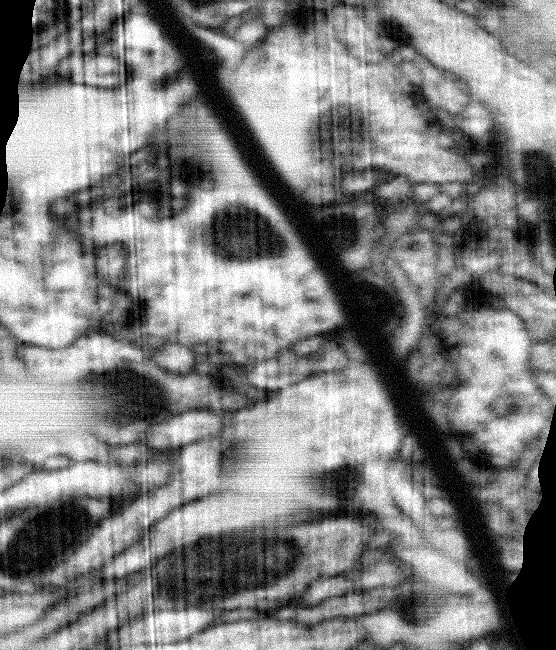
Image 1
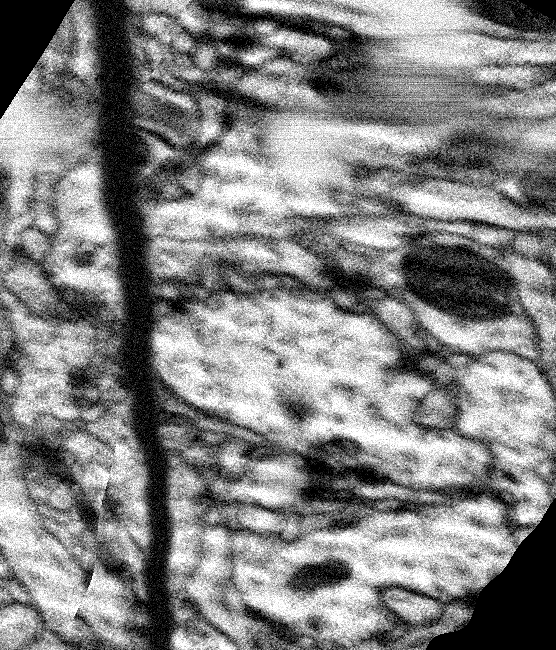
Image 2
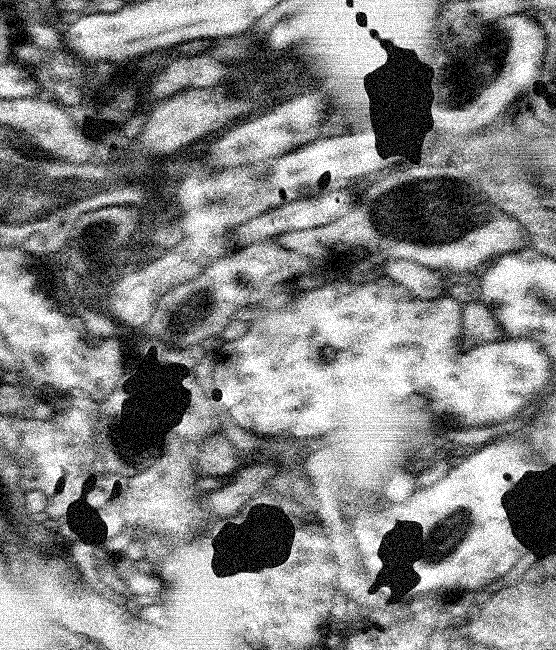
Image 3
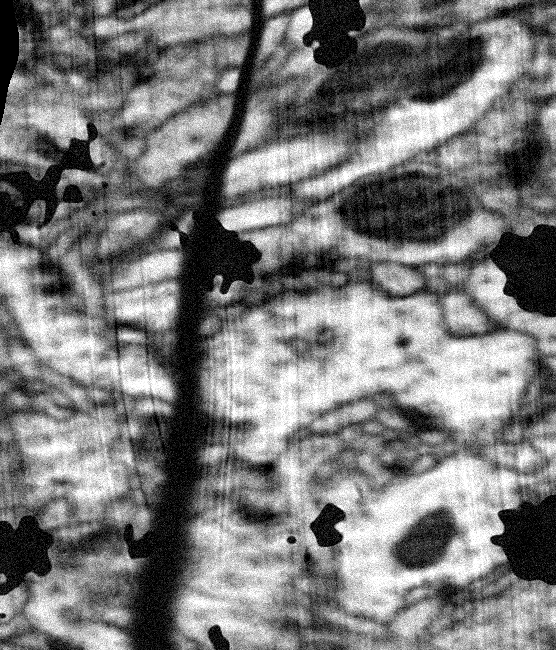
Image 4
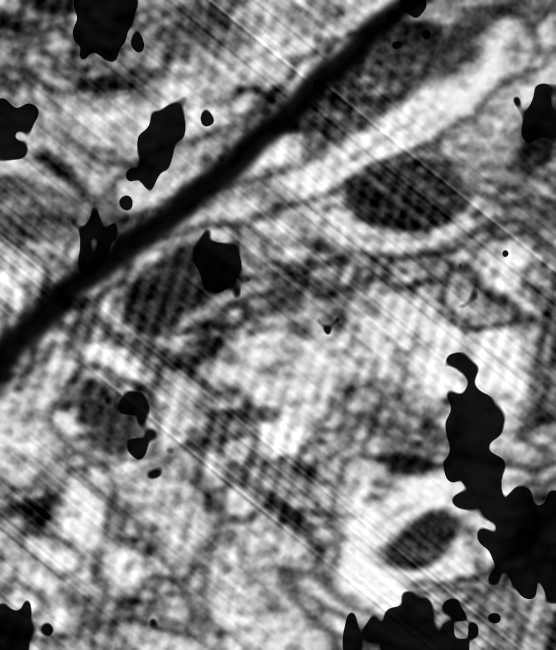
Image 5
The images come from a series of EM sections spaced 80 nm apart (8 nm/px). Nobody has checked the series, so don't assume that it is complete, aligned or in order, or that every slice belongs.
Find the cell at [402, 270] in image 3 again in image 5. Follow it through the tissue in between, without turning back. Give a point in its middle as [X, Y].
[405, 272]

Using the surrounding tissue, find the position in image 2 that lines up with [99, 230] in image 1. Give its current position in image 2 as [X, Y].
[429, 449]

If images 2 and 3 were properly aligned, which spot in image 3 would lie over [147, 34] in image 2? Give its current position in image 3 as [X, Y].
[60, 91]

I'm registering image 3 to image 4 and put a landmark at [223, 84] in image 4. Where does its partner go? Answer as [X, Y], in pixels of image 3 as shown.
[208, 82]

